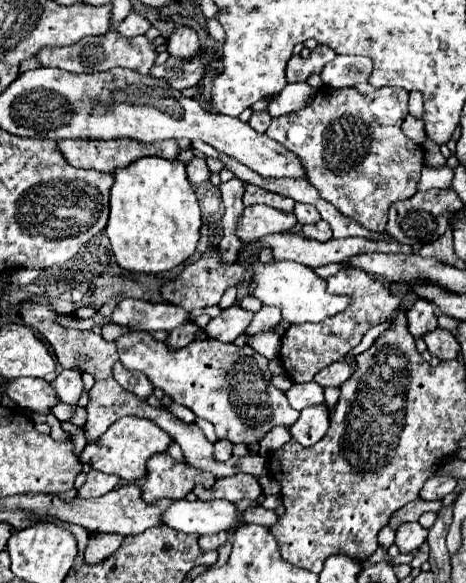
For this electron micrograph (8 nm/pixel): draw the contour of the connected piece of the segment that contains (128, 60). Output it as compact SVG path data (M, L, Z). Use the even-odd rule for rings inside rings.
M109 31L99 37L85 37L71 47L41 49L37 53L37 59L41 61L43 67L59 67L59 69L65 69L71 73L97 73L97 71L109 71L113 67L127 67L127 69L139 71L141 75L147 75L149 69L155 65L157 49L145 35L127 39L117 31Z

